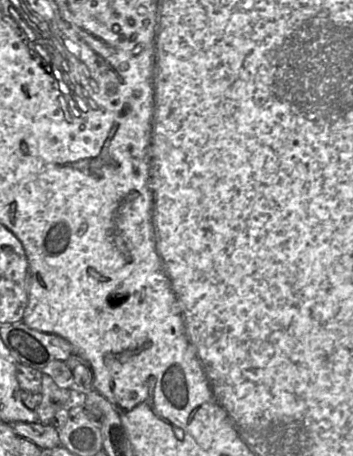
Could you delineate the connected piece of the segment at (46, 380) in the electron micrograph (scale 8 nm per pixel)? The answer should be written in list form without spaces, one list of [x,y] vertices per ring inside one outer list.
[[[49,374],[42,375],[41,402],[34,410],[39,422],[50,425],[51,420],[59,410],[69,410],[84,405],[86,395],[56,384]]]

